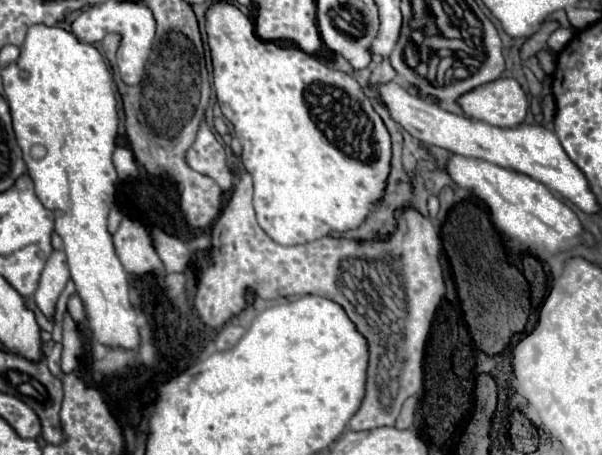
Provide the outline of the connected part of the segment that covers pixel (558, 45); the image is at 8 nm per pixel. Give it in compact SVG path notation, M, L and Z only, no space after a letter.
M567 27L567 29L557 29L557 31L553 31L551 33L551 37L547 39L547 47L551 49L551 51L555 51L555 53L559 53L567 43L569 43L569 39L575 35L575 29L573 27Z

